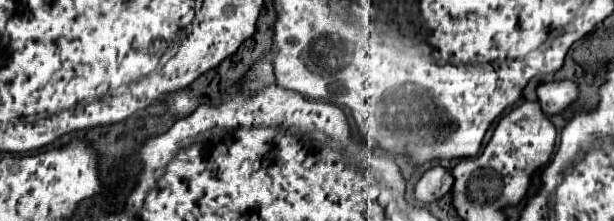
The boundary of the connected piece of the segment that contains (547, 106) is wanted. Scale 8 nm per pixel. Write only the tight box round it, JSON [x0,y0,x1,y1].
[537,80,579,116]

